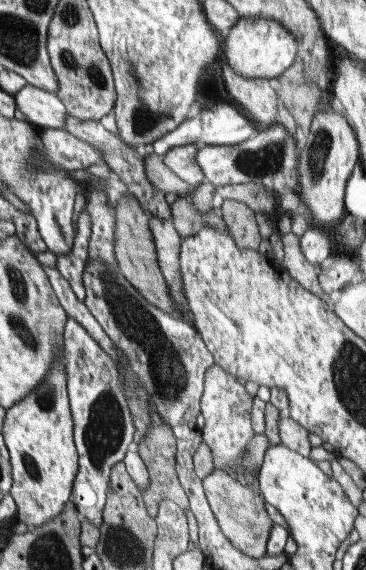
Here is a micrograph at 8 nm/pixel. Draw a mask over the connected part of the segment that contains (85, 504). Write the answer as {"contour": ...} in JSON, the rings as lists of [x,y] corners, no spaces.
{"contour":[[[68,318],[64,335],[67,391],[74,419],[74,442],[79,449],[80,458],[80,471],[74,481],[69,504],[77,507],[82,518],[89,519],[95,528],[99,528],[102,510],[106,506],[109,470],[113,470],[113,466],[126,457],[127,446],[133,442],[135,436],[135,425],[115,361],[73,318]]]}

